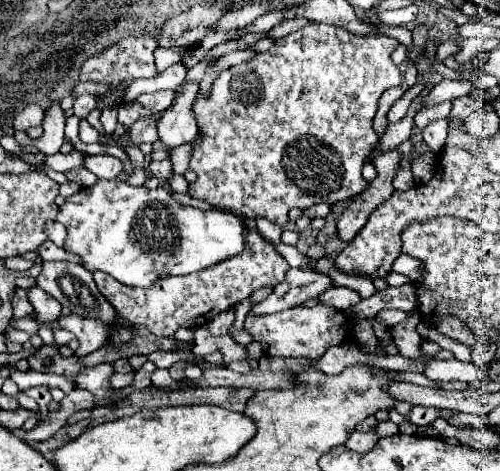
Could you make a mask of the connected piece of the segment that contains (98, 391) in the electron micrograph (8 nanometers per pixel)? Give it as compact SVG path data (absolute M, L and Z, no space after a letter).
M101 363L101 365L91 367L91 369L81 369L77 379L75 379L75 385L79 389L89 391L95 397L93 407L109 407L109 405L115 405L117 401L111 401L107 397L111 397L113 391L119 391L119 389L113 389L109 383L109 377L113 373L115 371L113 371L111 363Z

